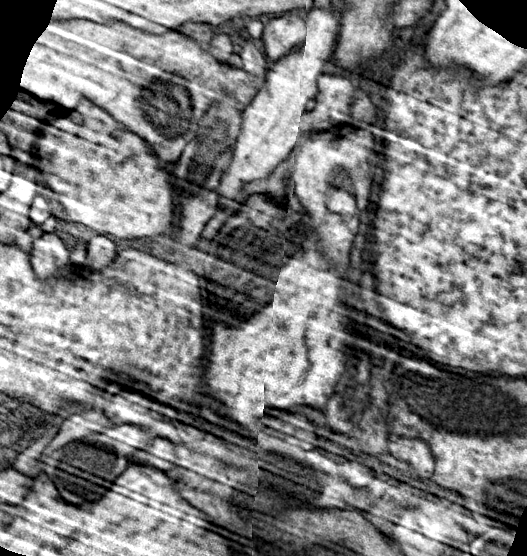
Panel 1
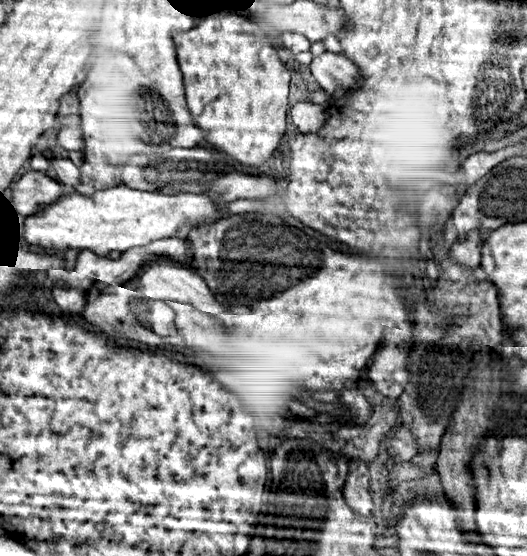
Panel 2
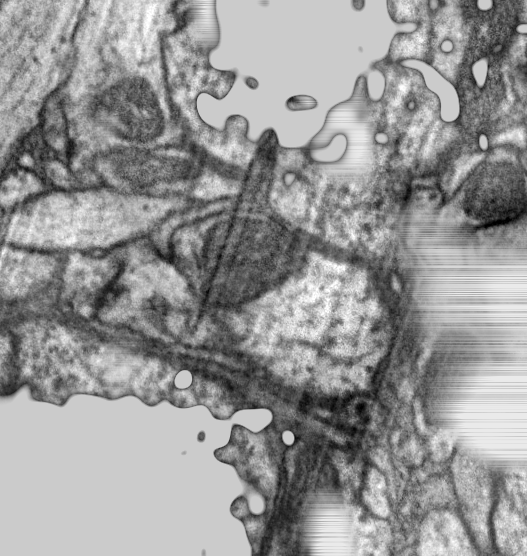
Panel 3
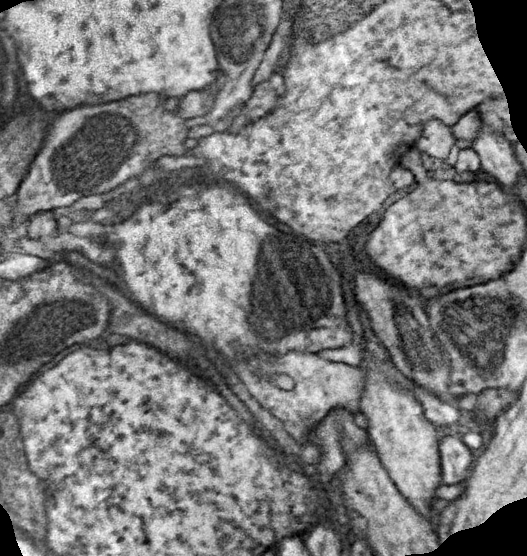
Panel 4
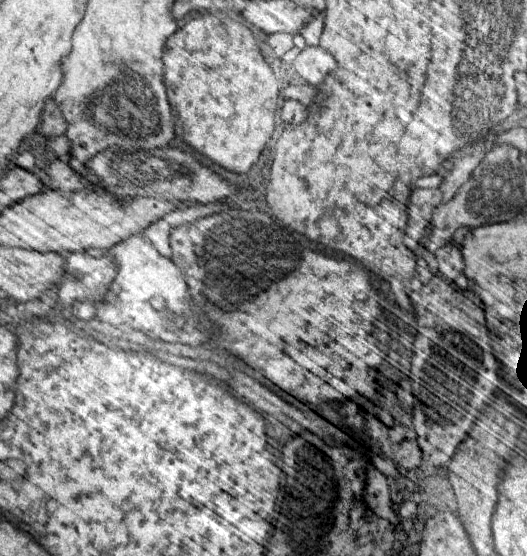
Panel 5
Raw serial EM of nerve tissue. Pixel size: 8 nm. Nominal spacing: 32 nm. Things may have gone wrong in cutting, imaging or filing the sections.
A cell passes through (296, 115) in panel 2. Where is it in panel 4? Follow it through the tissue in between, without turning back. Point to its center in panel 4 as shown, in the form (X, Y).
(402, 178)

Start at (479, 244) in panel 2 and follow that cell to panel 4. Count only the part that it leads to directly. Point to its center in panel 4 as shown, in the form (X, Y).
(195, 105)

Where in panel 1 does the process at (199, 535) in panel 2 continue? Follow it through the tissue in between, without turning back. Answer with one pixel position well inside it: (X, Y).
(488, 228)

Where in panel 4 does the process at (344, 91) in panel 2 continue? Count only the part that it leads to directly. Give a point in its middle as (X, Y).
(437, 140)

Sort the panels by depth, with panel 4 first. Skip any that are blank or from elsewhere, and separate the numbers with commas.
4, 5, 3, 1, 2

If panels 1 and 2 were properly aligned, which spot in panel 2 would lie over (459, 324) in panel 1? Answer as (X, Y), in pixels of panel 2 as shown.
(222, 478)

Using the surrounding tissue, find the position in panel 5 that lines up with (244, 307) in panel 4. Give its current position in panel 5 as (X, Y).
(245, 308)

